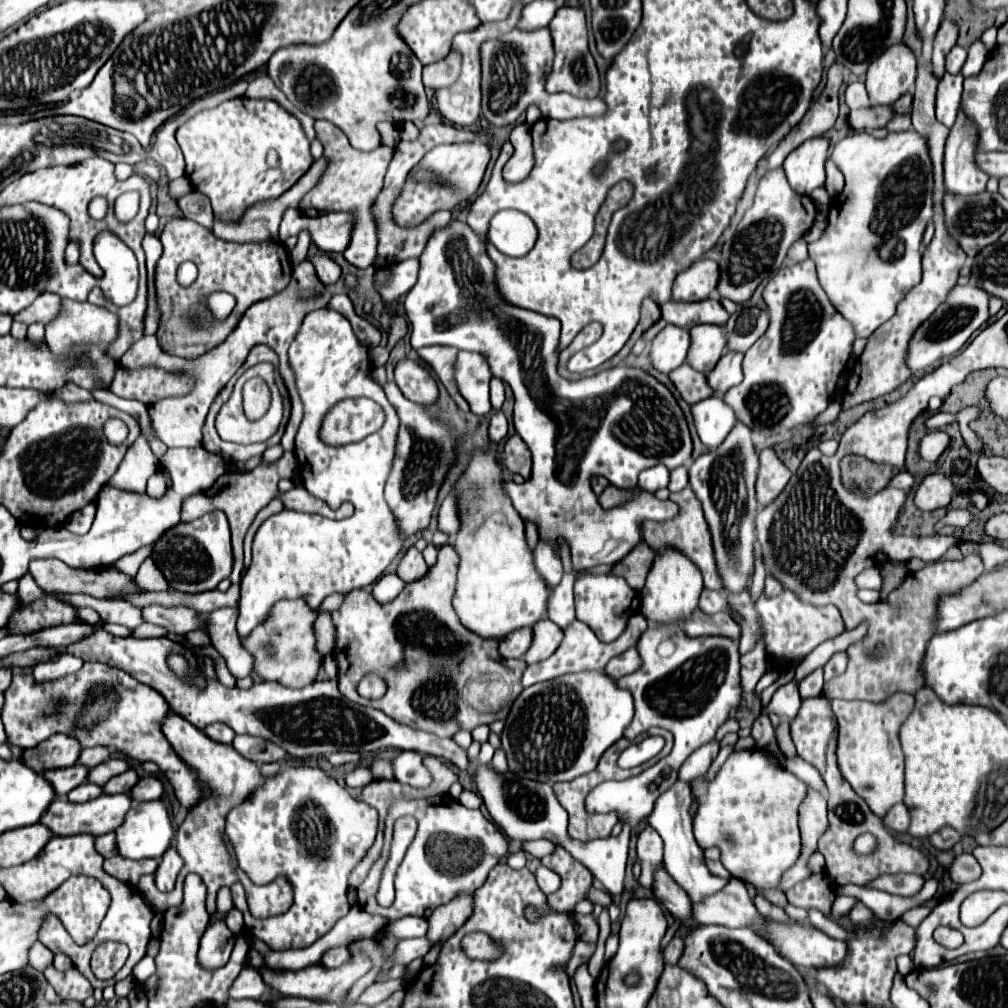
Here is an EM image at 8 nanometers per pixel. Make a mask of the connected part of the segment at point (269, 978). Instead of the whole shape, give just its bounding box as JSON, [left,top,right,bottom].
[261,951,371,1003]

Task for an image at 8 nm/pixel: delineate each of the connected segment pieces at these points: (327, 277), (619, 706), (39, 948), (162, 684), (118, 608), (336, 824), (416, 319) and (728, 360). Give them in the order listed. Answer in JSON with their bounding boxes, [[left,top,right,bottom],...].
[[309,255,341,285],[501,671,633,781],[29,943,53,971],[61,629,469,771],[63,595,143,629],[225,767,377,949],[405,223,691,571],[707,351,743,395]]

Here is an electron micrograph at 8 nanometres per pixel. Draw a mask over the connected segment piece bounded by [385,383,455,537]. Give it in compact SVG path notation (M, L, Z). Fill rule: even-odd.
M385 383L385 391L387 399L393 403L401 419L395 463L385 485L385 501L395 521L399 521L399 533L403 533L403 537L411 537L429 525L429 519L437 505L435 501L439 487L455 459L455 437L453 431L447 429L443 423L433 421L423 405L405 399L395 383Z

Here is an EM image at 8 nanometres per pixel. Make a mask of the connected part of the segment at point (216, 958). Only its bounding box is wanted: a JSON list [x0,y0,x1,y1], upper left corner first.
[199,921,235,969]

